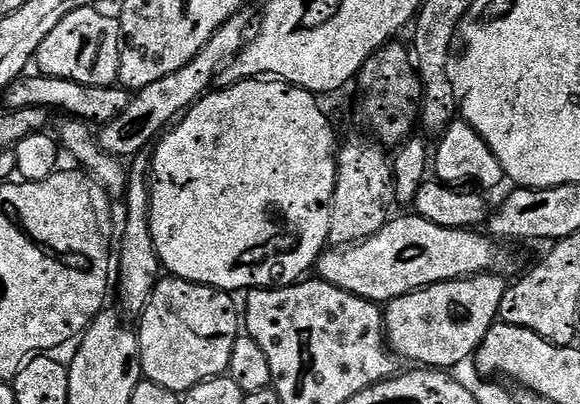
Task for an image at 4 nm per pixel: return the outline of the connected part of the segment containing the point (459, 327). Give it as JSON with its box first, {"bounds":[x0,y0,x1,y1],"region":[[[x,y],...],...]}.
{"bounds":[384,274,508,370],"region":[[[498,274],[463,276],[460,280],[445,280],[439,284],[430,284],[426,288],[417,288],[414,292],[389,301],[384,308],[386,342],[395,357],[406,360],[418,360],[424,368],[454,370],[457,364],[469,361],[478,347],[484,342],[488,330],[499,319],[500,302],[504,298],[508,284]]]}

